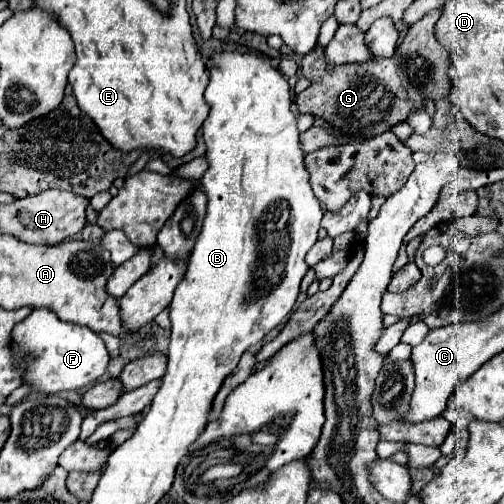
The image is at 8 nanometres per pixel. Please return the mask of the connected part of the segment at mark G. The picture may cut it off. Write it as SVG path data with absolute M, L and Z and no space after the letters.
M430 11L420 21L410 25L408 35L400 45L400 59L366 61L360 65L338 65L330 67L324 61L324 49L316 47L302 59L302 73L312 85L296 97L300 113L312 113L334 127L342 129L342 135L354 139L370 139L392 125L406 121L406 115L424 107L426 99L446 99L450 95L448 51L436 39L436 21L442 11Z

